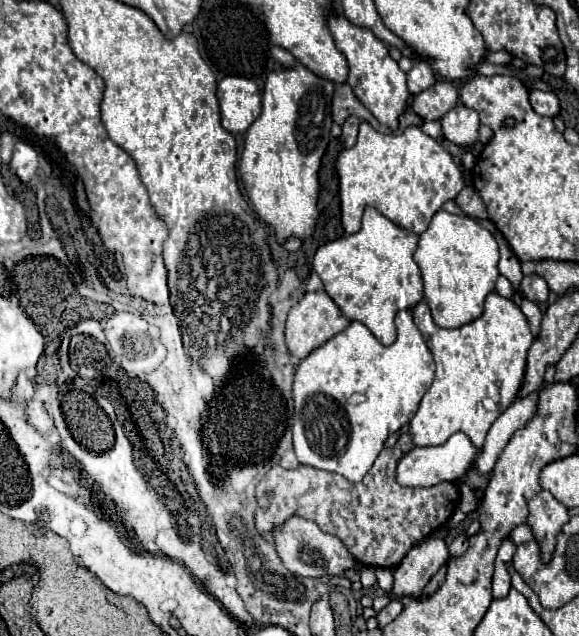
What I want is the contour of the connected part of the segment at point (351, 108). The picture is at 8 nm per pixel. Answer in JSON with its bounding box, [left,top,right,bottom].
[333,84,389,132]

